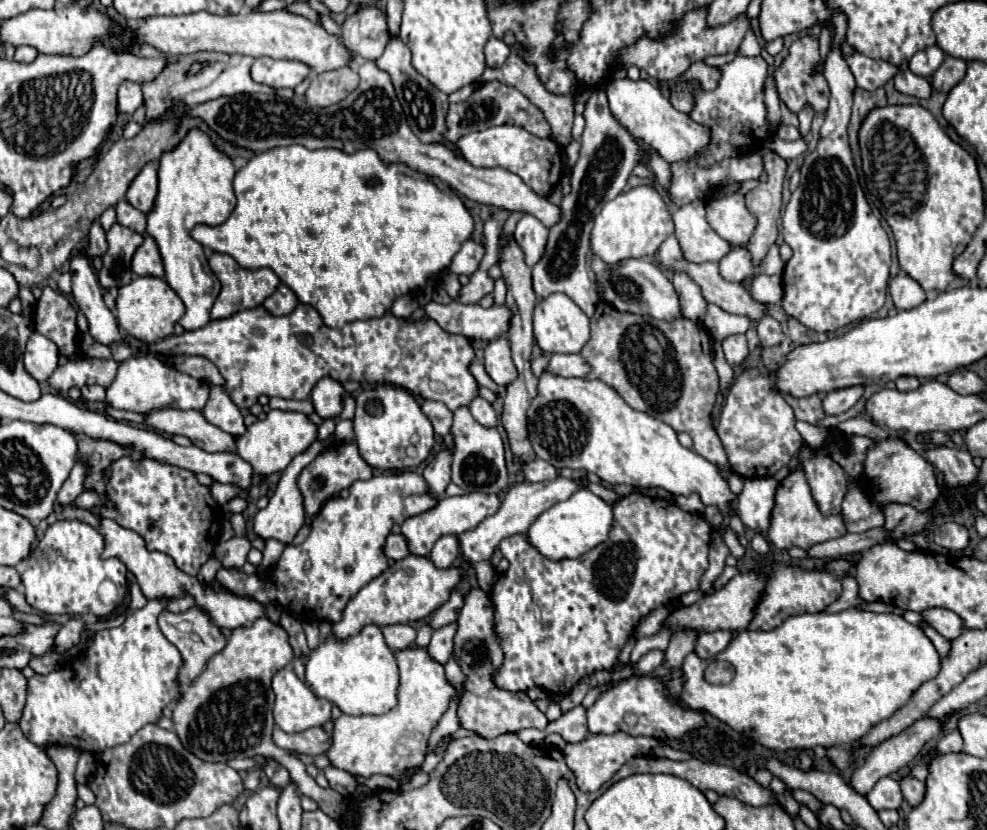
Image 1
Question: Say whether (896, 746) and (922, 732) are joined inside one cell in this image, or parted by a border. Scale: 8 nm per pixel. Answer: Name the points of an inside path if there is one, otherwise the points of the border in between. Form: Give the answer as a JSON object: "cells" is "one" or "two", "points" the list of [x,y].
{"cells":"one","points":[[913,743]]}

